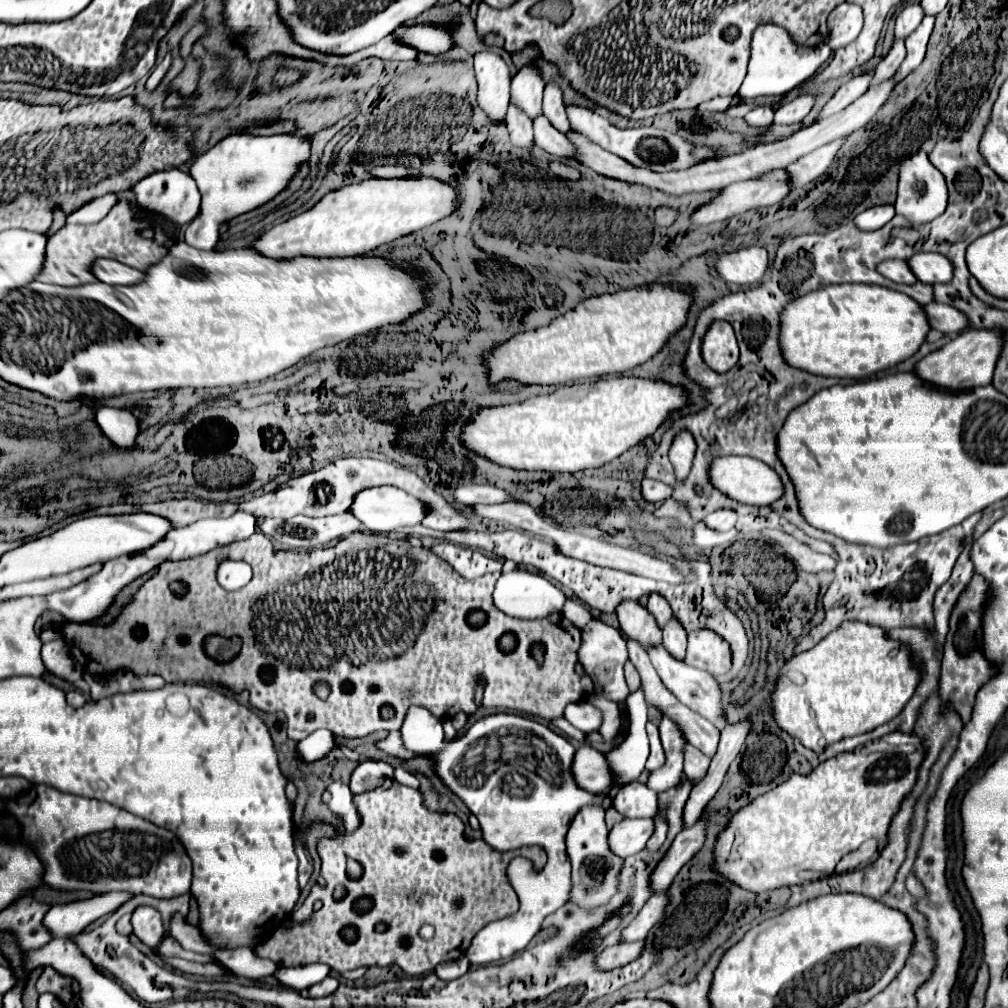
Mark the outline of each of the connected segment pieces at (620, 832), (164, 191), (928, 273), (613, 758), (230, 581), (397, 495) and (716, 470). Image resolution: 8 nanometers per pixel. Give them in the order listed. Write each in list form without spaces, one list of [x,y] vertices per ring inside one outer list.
[[[624,819],[616,823],[608,835],[612,853],[618,857],[630,857],[646,847],[646,841],[654,833],[654,819]]]
[[[168,169],[168,171],[158,171],[158,173],[148,175],[146,179],[142,179],[134,187],[134,195],[136,195],[136,207],[138,209],[162,215],[164,219],[168,219],[176,227],[188,225],[198,215],[200,201],[202,201],[202,195],[198,191],[196,181],[192,179],[192,175],[188,175],[180,169]]]
[[[916,253],[908,259],[908,265],[924,283],[948,283],[952,279],[952,261],[940,253]]]
[[[642,687],[630,693],[630,697],[626,699],[626,713],[628,713],[628,737],[616,749],[606,753],[610,767],[618,777],[618,785],[626,785],[638,779],[650,755],[650,743],[646,733],[648,705]]]
[[[223,561],[217,571],[217,580],[226,591],[238,591],[252,579],[252,569],[247,563]]]
[[[372,487],[360,491],[350,511],[368,531],[374,533],[420,525],[428,515],[428,507],[420,499],[396,487]]]
[[[720,457],[712,461],[710,467],[710,477],[716,489],[720,489],[724,495],[748,503],[748,505],[756,505],[756,507],[764,507],[764,505],[772,505],[774,501],[778,501],[784,495],[784,485],[782,479],[776,475],[776,471],[772,471],[772,467],[768,467],[766,463],[760,463],[758,459],[752,457]]]

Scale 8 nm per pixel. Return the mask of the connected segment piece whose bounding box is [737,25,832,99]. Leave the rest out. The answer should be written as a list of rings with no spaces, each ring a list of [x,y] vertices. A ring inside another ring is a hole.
[[[760,25],[750,43],[750,59],[747,75],[739,88],[740,99],[754,97],[782,97],[798,87],[802,81],[810,79],[822,63],[830,57],[830,47],[826,43],[816,47],[804,47],[792,43],[792,37],[784,31],[784,27],[776,25]]]

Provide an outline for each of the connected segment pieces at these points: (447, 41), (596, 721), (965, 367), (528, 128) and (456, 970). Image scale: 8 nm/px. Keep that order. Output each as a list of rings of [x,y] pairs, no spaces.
[[[412,25],[412,27],[400,27],[398,37],[402,43],[416,47],[418,51],[428,51],[428,53],[444,53],[448,51],[454,43],[450,33],[440,27],[440,25]]]
[[[572,703],[566,707],[566,719],[582,731],[598,731],[602,723],[602,711],[598,707],[592,707],[590,703]]]
[[[992,327],[992,331],[964,331],[942,349],[924,357],[916,365],[916,375],[920,375],[928,383],[954,391],[966,391],[982,385],[990,385],[1002,345],[1004,345],[1004,329]]]
[[[510,103],[508,107],[506,125],[510,131],[510,139],[516,147],[522,149],[532,147],[532,119],[528,119],[528,115],[524,115],[524,111],[520,111],[514,103]]]
[[[460,957],[456,961],[446,961],[446,963],[440,963],[436,967],[436,975],[440,979],[458,979],[462,977],[466,971],[470,969],[470,963],[466,957]]]

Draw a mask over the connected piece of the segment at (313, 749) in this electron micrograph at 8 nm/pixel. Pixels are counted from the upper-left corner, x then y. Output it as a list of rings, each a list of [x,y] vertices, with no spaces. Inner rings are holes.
[[[318,729],[298,743],[298,751],[304,761],[322,759],[334,747],[334,735],[328,729]]]

